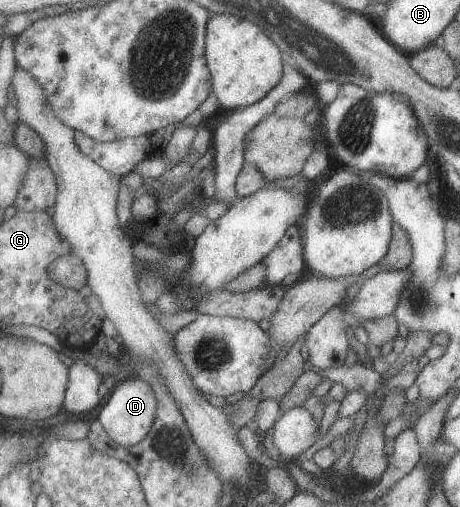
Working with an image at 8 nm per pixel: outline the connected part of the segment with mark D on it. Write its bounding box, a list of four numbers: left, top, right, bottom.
[100,377,159,446]

